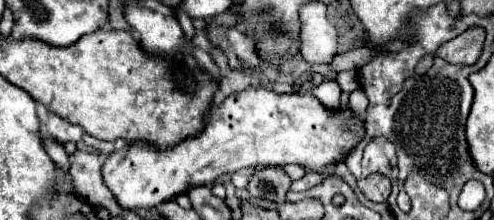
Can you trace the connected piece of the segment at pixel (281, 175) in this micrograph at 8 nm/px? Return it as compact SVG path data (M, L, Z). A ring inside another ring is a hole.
M262 166L250 176L248 192L254 198L262 198L268 202L284 202L290 184L292 182L288 174L280 166Z

